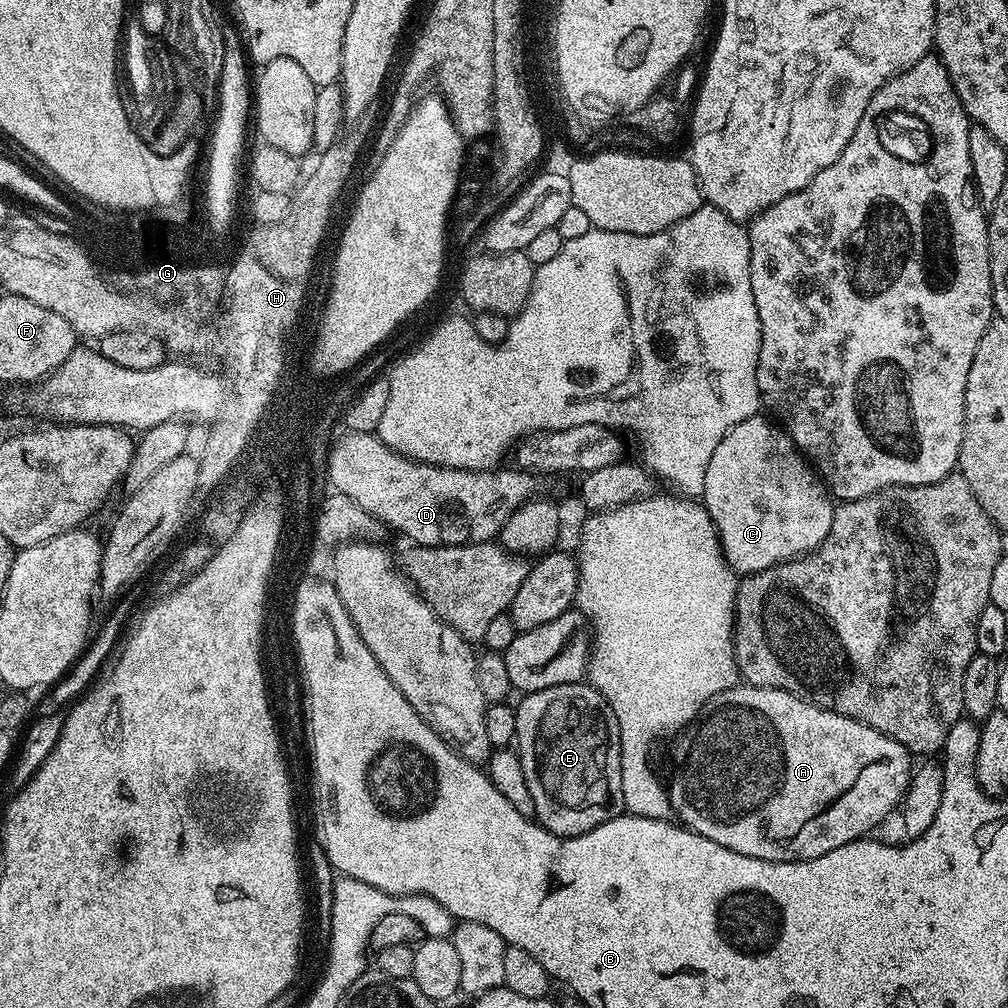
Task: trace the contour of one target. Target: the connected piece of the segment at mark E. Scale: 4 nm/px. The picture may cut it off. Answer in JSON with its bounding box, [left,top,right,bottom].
[515,683,625,836]

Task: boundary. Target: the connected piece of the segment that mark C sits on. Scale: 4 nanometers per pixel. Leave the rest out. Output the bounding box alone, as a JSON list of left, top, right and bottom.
[702,414,834,574]

